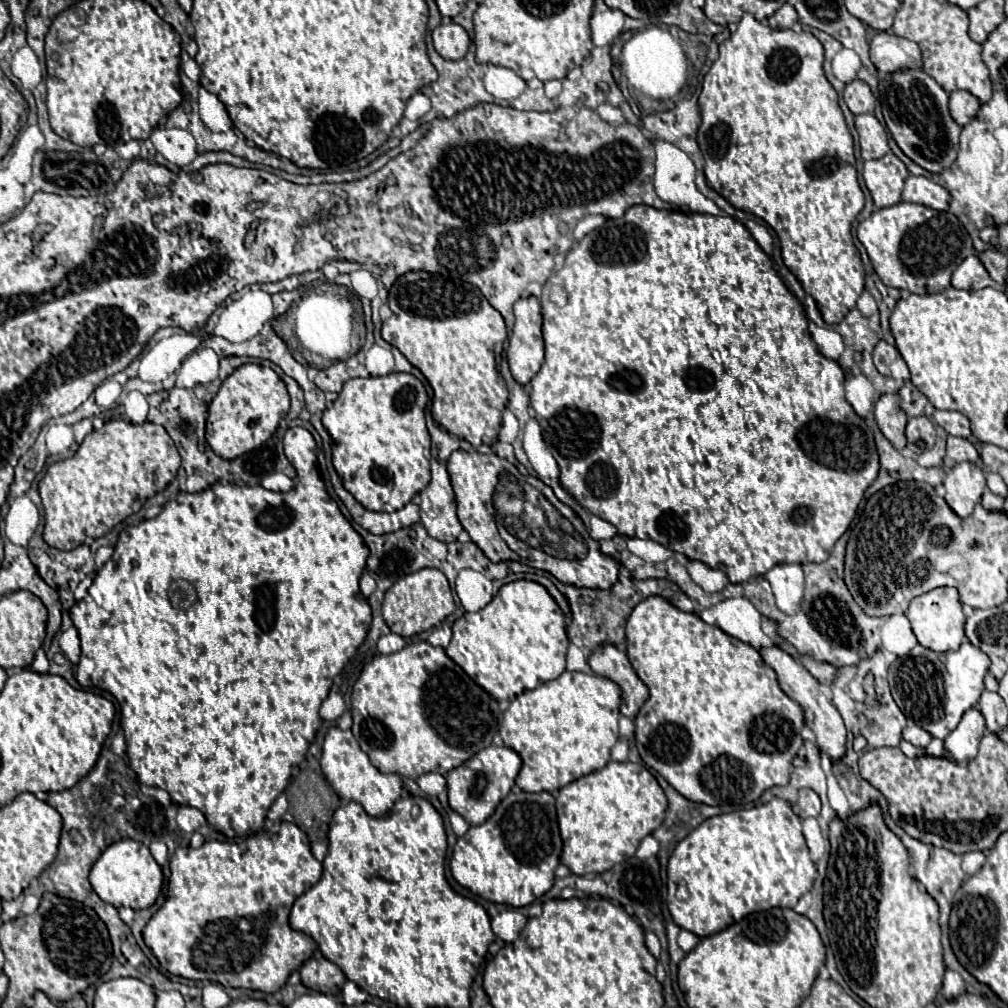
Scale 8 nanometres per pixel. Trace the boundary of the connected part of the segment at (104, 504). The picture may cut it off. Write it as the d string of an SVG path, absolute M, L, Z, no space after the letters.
M125 420L105 422L101 430L93 430L91 434L85 436L79 450L71 458L51 464L43 480L39 482L39 494L45 508L43 540L53 548L73 550L79 544L83 544L85 538L105 536L107 532L111 532L113 526L123 522L127 516L139 512L147 498L165 490L167 484L175 480L179 466L181 456L163 426L151 422L137 426Z

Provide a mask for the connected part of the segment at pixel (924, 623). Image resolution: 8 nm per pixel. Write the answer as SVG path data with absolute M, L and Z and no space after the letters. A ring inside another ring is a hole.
M943 586L943 588L935 588L931 592L925 592L917 598L911 600L909 610L907 610L907 618L911 622L911 628L919 640L921 646L931 648L935 652L949 652L949 650L957 650L965 638L965 616L963 616L963 608L959 602L959 592L955 588Z

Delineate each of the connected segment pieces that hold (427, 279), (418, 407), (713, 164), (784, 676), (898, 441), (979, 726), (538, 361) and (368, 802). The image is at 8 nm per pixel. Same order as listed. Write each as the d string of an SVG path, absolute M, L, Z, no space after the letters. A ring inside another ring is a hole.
M409 272L397 278L389 290L389 308L393 316L383 322L383 340L395 346L415 368L423 372L433 388L433 418L449 432L467 440L475 448L481 444L493 446L499 438L501 416L507 404L507 386L495 362L495 346L507 340L503 316L487 302L479 288L469 282L451 282L441 274Z
M393 372L387 376L351 378L343 384L339 398L323 412L323 426L333 438L333 466L343 478L345 488L367 510L393 512L403 508L415 494L419 494L431 480L431 438L425 426L425 406L429 402L427 390L419 378L405 372Z
M743 14L741 22L737 24L737 32L731 34L721 46L719 46L719 58L713 62L711 70L705 74L703 78L703 90L699 96L699 108L701 108L701 116L703 122L699 126L699 148L703 152L705 158L705 176L707 176L707 184L719 192L725 200L729 200L735 208L745 210L757 218L761 218L763 222L767 222L779 236L781 240L781 252L783 252L783 262L787 264L787 268L799 278L799 282L803 284L803 290L815 298L817 308L823 316L823 320L827 324L839 324L845 314L855 308L855 302L859 298L859 294L863 292L865 286L865 270L863 270L863 262L859 256L859 250L853 244L853 236L851 236L851 224L857 218L857 214L863 210L865 206L865 196L863 190L859 188L857 182L857 170L855 170L855 156L853 156L853 136L845 124L843 112L839 108L839 96L835 92L835 88L829 84L829 80L825 78L823 72L823 46L821 42L811 34L811 32L795 32L795 30L773 30L761 22L757 22L751 14Z
M769 646L767 650L759 650L763 662L767 662L767 666L771 666L777 674L777 680L779 680L779 686L781 690L793 698L805 712L805 724L815 732L817 736L817 746L821 752L825 752L831 760L839 760L843 758L845 754L845 726L843 726L843 720L841 720L841 714L837 712L837 708L831 704L831 700L821 692L819 688L819 682L809 674L809 670L797 662L793 656L789 656L781 646ZM807 712L809 712L809 718L807 718Z
M881 394L881 398L875 404L875 420L879 424L879 430L885 434L885 438L897 448L905 448L905 424L907 416L901 408L899 394Z
M977 708L963 714L959 726L945 738L945 754L955 762L969 762L977 756L979 742L985 734L985 718Z
M525 296L515 302L515 328L509 338L507 360L519 384L527 384L543 364L543 334L541 334L541 302L535 296Z
M339 726L329 728L323 744L323 758L321 758L321 770L331 784L331 788L339 794L339 798L359 802L367 814L371 816L383 816L391 810L391 806L401 798L403 780L399 774L381 774L367 758L367 754L359 748L359 742L355 742L351 730L341 730Z

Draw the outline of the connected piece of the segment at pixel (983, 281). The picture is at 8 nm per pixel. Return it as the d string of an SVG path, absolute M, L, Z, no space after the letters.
M969 256L961 262L961 266L955 270L951 284L961 290L977 290L977 288L987 288L987 286L997 286L997 282L989 276L985 266L977 256Z

